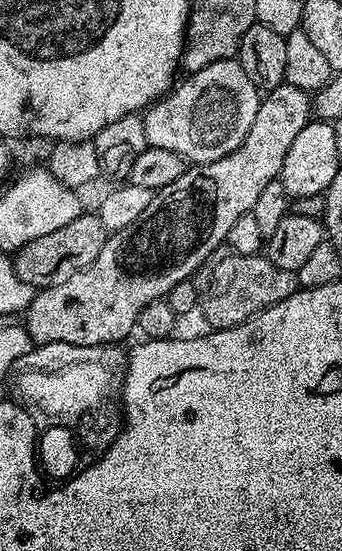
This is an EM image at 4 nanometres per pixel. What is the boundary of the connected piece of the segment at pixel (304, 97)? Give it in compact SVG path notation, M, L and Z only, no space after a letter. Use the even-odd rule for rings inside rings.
M285 82L278 88L267 91L260 99L258 116L246 132L246 140L234 148L222 160L193 165L166 188L155 191L142 216L126 228L109 233L98 260L82 272L70 276L70 280L57 286L45 286L33 293L32 303L22 315L22 325L36 344L78 344L79 346L110 346L123 343L131 330L137 329L136 321L146 304L167 299L176 284L191 279L196 269L207 263L227 243L230 228L234 228L238 216L251 214L254 203L266 188L277 181L282 172L282 160L290 152L290 144L313 117L313 95L302 88L294 88Z

